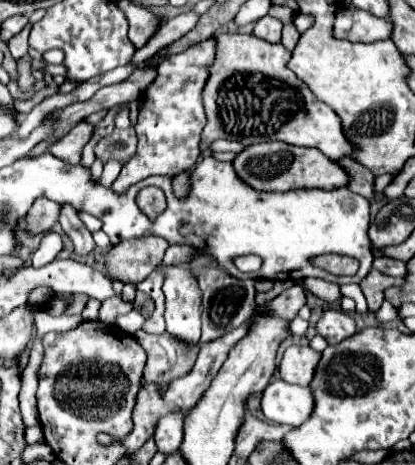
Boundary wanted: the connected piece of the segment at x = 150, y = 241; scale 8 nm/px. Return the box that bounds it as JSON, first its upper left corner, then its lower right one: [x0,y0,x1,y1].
[107,237,169,283]

